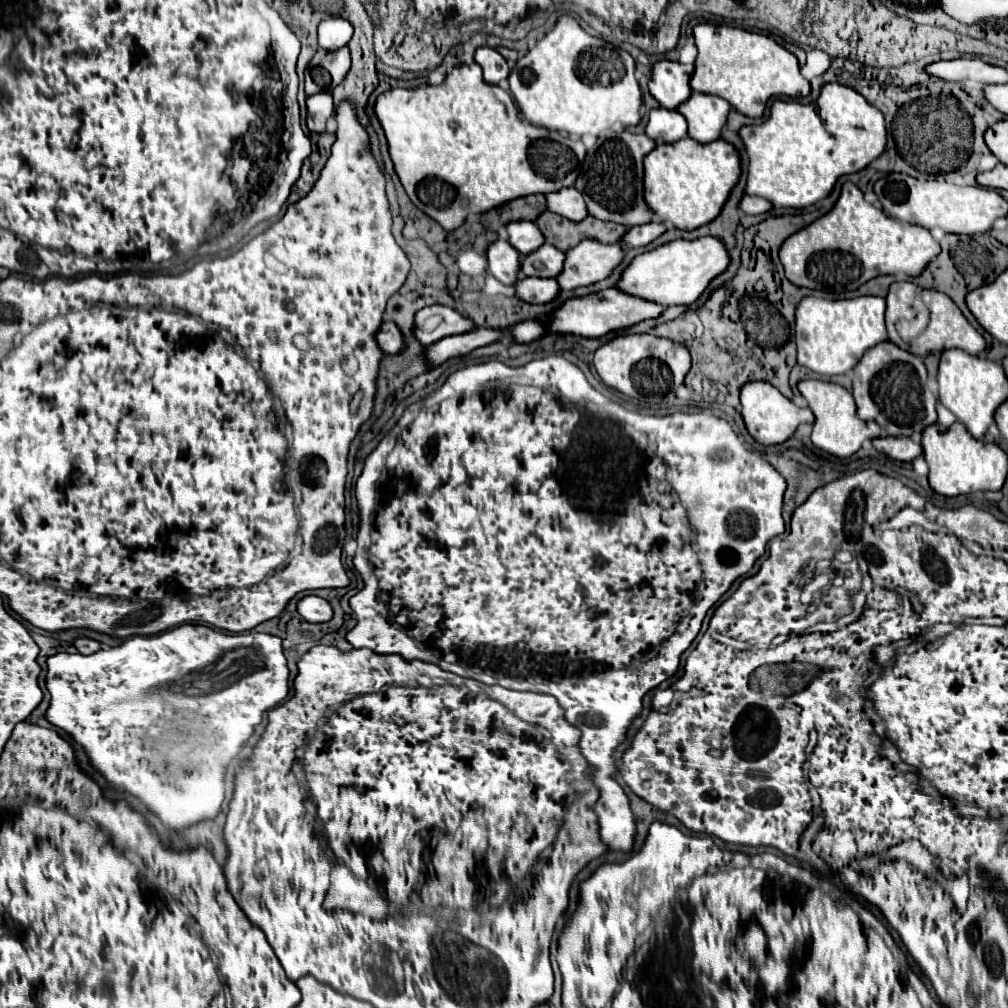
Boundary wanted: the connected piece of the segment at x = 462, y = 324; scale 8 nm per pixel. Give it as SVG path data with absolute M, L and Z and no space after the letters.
M429 305L417 311L413 337L421 345L431 345L447 335L467 333L473 329L473 323L459 311L443 305Z

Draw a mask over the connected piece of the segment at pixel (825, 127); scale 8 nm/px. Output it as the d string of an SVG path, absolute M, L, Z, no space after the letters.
M839 83L825 85L815 103L801 105L793 101L775 101L769 113L769 119L761 125L741 127L739 137L749 155L749 175L745 193L759 195L773 203L773 207L809 207L819 199L827 197L841 175L865 169L873 159L877 159L885 151L887 131L881 111L869 105L855 89Z

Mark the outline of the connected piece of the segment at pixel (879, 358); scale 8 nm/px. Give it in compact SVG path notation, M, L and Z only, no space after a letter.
M893 341L871 347L853 367L853 399L863 421L875 421L887 435L919 437L921 431L937 421L937 397L927 385L925 363L919 355L897 347Z

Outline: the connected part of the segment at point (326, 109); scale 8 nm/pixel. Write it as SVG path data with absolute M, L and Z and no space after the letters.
M327 91L307 97L307 127L311 133L323 133L327 119L333 115L333 97Z

